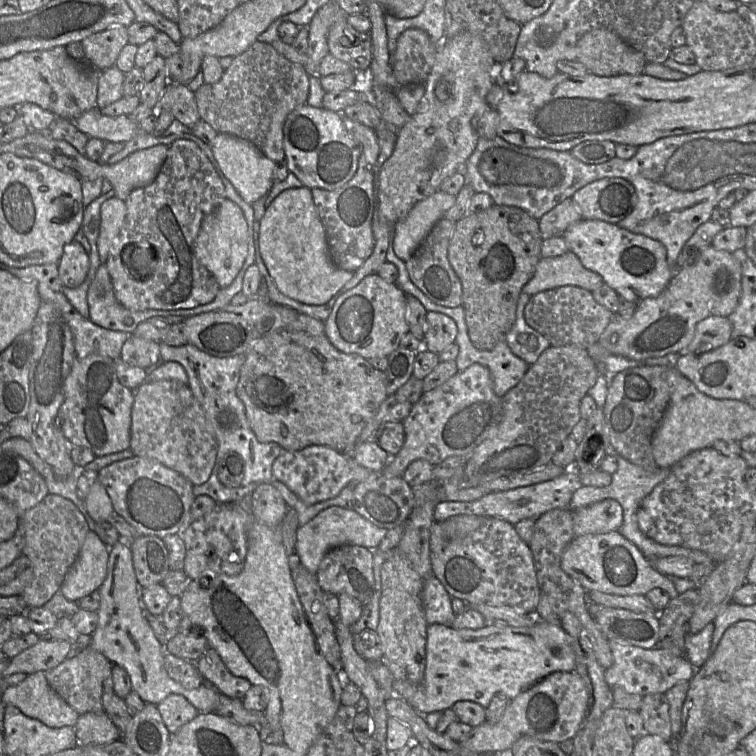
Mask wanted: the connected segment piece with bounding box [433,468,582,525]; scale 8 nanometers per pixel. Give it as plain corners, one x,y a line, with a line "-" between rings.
568,468
563,474
552,480
506,491
490,492
472,502
441,501
434,509
434,520
437,522
443,522
458,515
477,515
495,517
515,525
526,518
536,520
543,513
552,509
569,508
573,493
581,486
580,475
577,470

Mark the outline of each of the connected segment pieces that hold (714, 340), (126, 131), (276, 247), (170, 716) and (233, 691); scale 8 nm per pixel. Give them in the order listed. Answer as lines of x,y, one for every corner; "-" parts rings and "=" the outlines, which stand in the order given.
710,316
696,324
693,339
679,354
701,355
731,339
732,324
726,316
=
99,109
88,110
71,122
89,138
104,142
126,143
139,131
139,124
127,115
109,117
102,115
=
290,188
273,200
260,221
258,241
261,257
278,290
303,304
327,303
353,276
337,267
330,257
310,188
=
170,694
157,704
161,718
170,734
191,721
198,710
182,695
=
210,647
195,661
195,665
204,678
204,682
212,685
220,694
227,697
242,699
252,686
247,679
234,676
219,654

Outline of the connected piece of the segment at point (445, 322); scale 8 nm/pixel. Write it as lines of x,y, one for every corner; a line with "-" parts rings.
427,312
422,349
440,354
455,343
457,332
457,324
452,318
442,313

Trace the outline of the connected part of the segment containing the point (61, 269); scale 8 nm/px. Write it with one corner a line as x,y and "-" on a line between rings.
73,240
66,244
57,263
58,275
63,287
80,286
87,276
89,265
89,255
79,242

